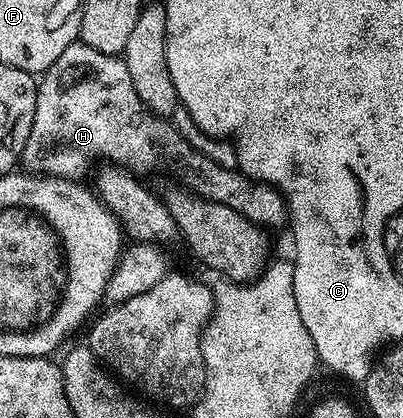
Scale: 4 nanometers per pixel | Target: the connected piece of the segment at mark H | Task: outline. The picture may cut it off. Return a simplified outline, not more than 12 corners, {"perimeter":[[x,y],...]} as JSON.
{"perimeter":[[77,40],[44,71],[19,161],[84,180],[99,158],[261,228],[273,186],[140,102],[123,57]]}

